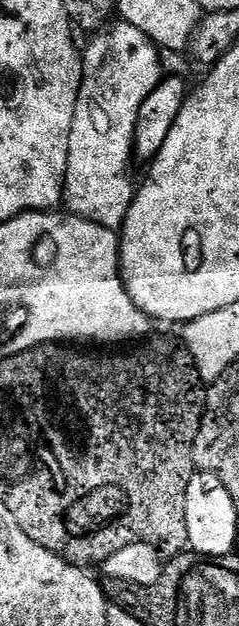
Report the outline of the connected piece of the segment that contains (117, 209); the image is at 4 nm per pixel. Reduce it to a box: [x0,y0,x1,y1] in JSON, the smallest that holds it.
[64,21,164,228]

